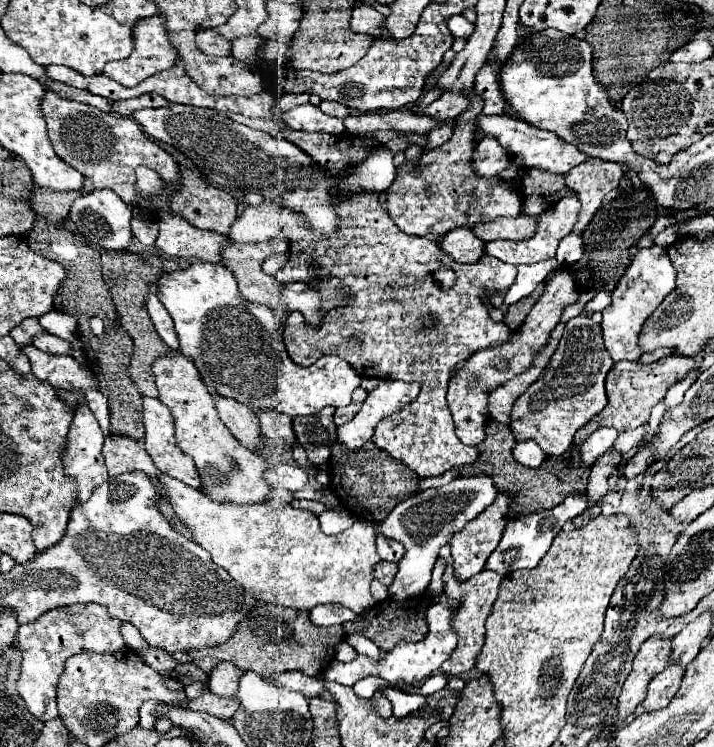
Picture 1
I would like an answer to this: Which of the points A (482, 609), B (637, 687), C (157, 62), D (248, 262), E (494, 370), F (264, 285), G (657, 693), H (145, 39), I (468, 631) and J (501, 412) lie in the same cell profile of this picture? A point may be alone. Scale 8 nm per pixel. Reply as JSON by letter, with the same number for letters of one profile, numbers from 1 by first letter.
{"A":1,"B":2,"C":3,"D":4,"E":5,"F":4,"G":6,"H":3,"I":1,"J":7}

